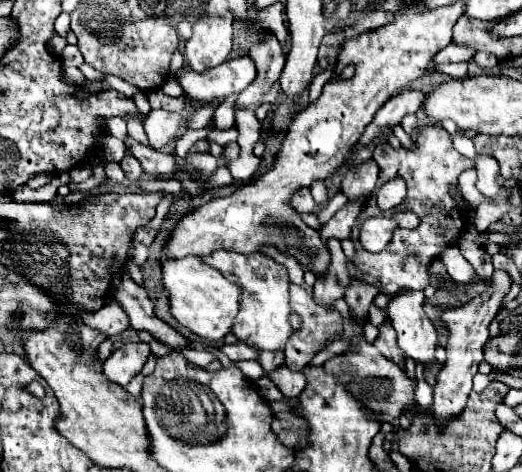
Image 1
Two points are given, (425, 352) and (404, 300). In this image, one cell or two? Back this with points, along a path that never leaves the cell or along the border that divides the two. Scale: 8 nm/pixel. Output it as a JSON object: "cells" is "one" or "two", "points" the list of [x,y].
{"cells":"one","points":[[421,339]]}

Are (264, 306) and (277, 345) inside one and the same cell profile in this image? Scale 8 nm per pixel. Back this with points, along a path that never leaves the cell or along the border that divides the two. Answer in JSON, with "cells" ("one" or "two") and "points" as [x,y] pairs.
{"cells":"one","points":[[269,326]]}

